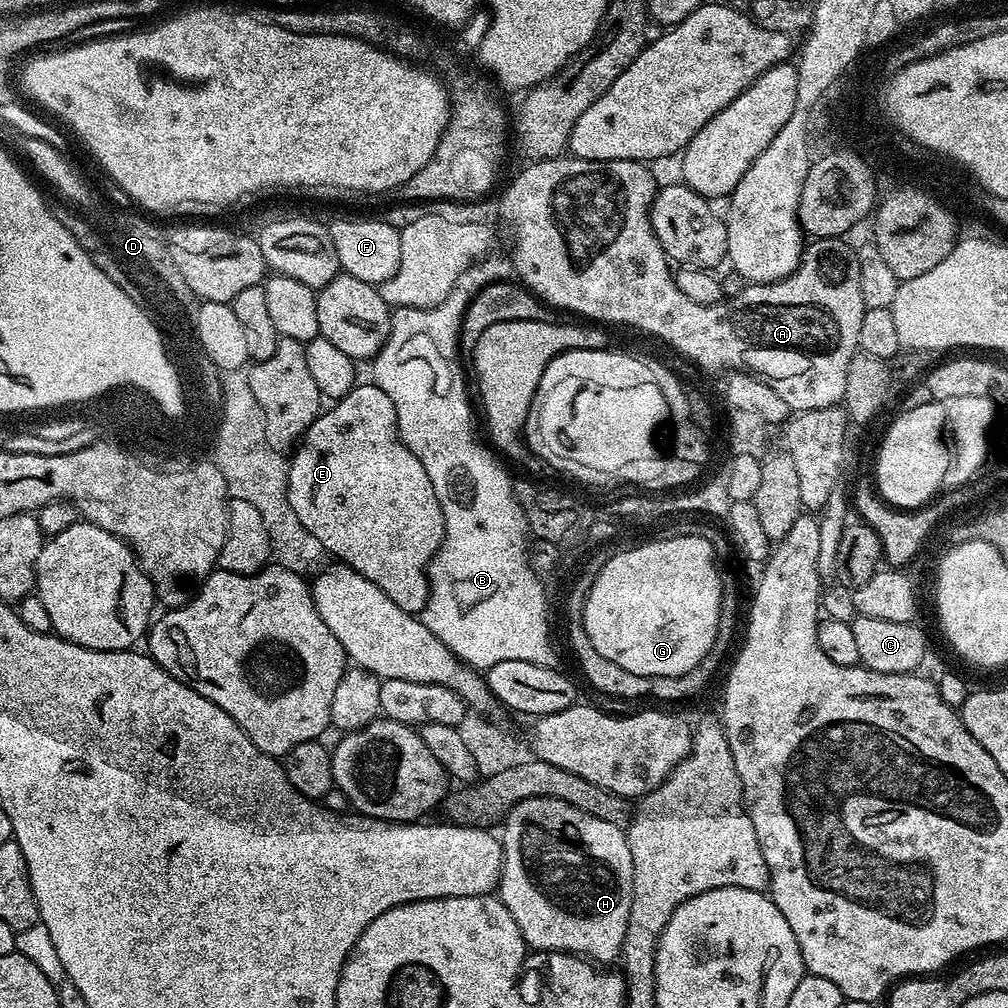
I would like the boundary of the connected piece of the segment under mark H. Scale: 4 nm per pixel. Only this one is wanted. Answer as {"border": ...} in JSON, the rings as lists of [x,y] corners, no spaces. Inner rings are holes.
{"border":[[[526,798],[526,802],[518,802],[518,806],[514,806],[514,810],[510,810],[504,817],[503,828],[504,869],[500,872],[498,895],[506,910],[510,910],[510,918],[518,922],[518,930],[522,934],[525,945],[529,949],[537,948],[542,954],[566,952],[587,958],[600,966],[615,965],[619,961],[622,942],[626,938],[626,922],[630,918],[630,898],[634,882],[634,862],[630,858],[630,846],[625,829],[614,822],[602,822],[602,818],[594,818],[578,810],[578,806],[570,806],[570,802],[558,802],[558,798]]]}

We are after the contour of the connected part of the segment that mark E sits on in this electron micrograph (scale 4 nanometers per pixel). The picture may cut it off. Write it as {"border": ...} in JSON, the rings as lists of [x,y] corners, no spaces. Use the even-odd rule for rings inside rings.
{"border":[[[371,382],[357,383],[355,388],[350,390],[341,400],[335,401],[331,406],[325,407],[320,415],[316,417],[307,430],[305,430],[302,439],[295,445],[288,462],[288,501],[290,510],[298,514],[298,522],[322,542],[325,553],[329,557],[335,558],[339,563],[353,568],[362,578],[374,582],[390,602],[396,603],[402,610],[413,614],[423,613],[426,602],[428,601],[428,566],[436,556],[441,542],[444,540],[444,515],[442,506],[438,502],[438,494],[434,494],[434,485],[430,483],[430,474],[426,474],[426,466],[415,456],[412,451],[404,444],[400,438],[400,431],[396,425],[396,411],[394,402],[386,398],[386,394],[377,384]]]}

